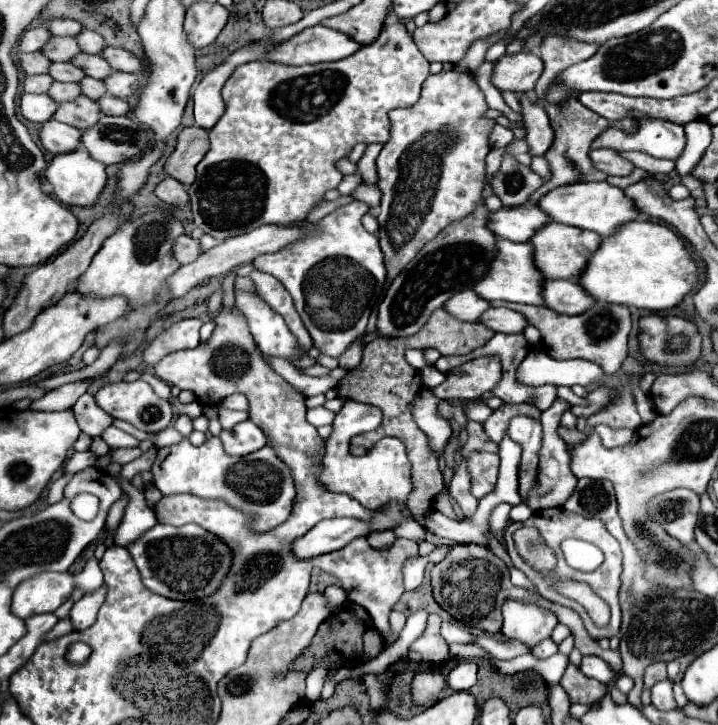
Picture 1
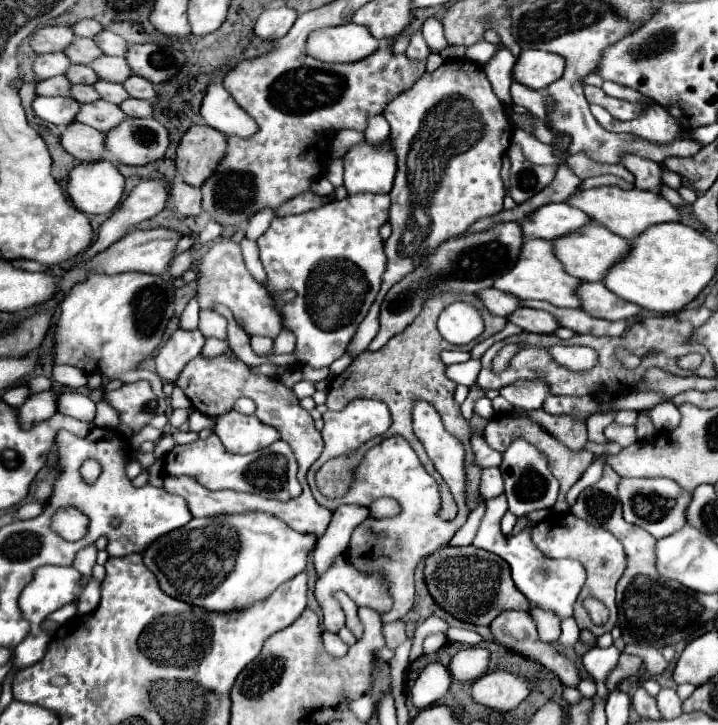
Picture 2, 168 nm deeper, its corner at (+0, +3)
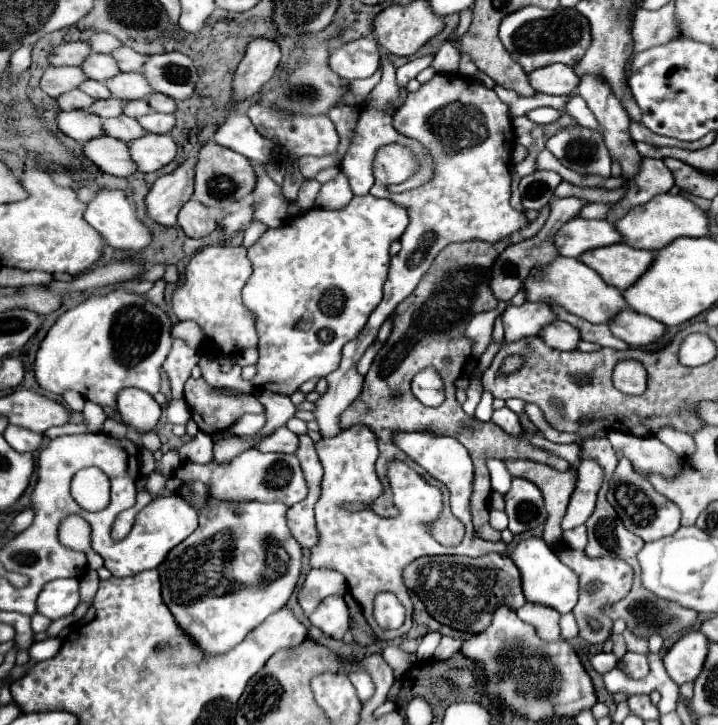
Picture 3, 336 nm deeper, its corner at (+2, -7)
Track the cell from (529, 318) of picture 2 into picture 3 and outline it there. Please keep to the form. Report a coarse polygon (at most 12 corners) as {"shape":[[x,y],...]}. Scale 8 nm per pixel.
{"shape":[[560,320],[538,336],[556,350],[574,350],[578,330]]}

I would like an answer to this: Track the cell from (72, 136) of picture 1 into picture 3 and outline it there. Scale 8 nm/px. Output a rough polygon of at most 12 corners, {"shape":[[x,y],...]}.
{"shape":[[94,138],[82,152],[100,172],[136,172],[122,140]]}

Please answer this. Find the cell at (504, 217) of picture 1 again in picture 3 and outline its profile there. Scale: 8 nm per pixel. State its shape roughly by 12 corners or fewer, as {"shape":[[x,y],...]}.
{"shape":[[570,218],[554,234],[562,256],[616,244],[606,220]]}

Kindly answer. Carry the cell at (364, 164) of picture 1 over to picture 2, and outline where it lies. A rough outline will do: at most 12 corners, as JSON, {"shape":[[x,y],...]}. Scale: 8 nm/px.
{"shape":[[382,114],[368,118],[368,142],[380,144],[390,126]]}

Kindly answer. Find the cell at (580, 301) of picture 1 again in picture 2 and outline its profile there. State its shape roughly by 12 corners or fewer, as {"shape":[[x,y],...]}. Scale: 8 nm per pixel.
{"shape":[[584,282],[582,308],[604,320],[628,320],[640,306],[602,282]]}

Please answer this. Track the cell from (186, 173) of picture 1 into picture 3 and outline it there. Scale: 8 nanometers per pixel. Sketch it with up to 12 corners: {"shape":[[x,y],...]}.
{"shape":[[206,142],[194,198],[224,208],[256,184],[250,160]]}

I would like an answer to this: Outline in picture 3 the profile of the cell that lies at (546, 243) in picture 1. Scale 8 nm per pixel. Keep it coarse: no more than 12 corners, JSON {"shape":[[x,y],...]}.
{"shape":[[624,242],[580,256],[622,290],[646,272],[654,252]]}

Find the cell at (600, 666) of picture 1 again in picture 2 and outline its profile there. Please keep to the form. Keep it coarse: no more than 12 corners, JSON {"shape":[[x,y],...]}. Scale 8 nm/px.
{"shape":[[594,646],[582,656],[596,678],[598,698],[608,696],[606,676],[618,664],[620,650]]}

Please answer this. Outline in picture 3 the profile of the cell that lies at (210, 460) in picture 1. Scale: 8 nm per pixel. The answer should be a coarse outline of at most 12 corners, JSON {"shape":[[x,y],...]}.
{"shape":[[246,450],[226,464],[182,464],[222,502],[280,502],[308,494],[294,454]]}

